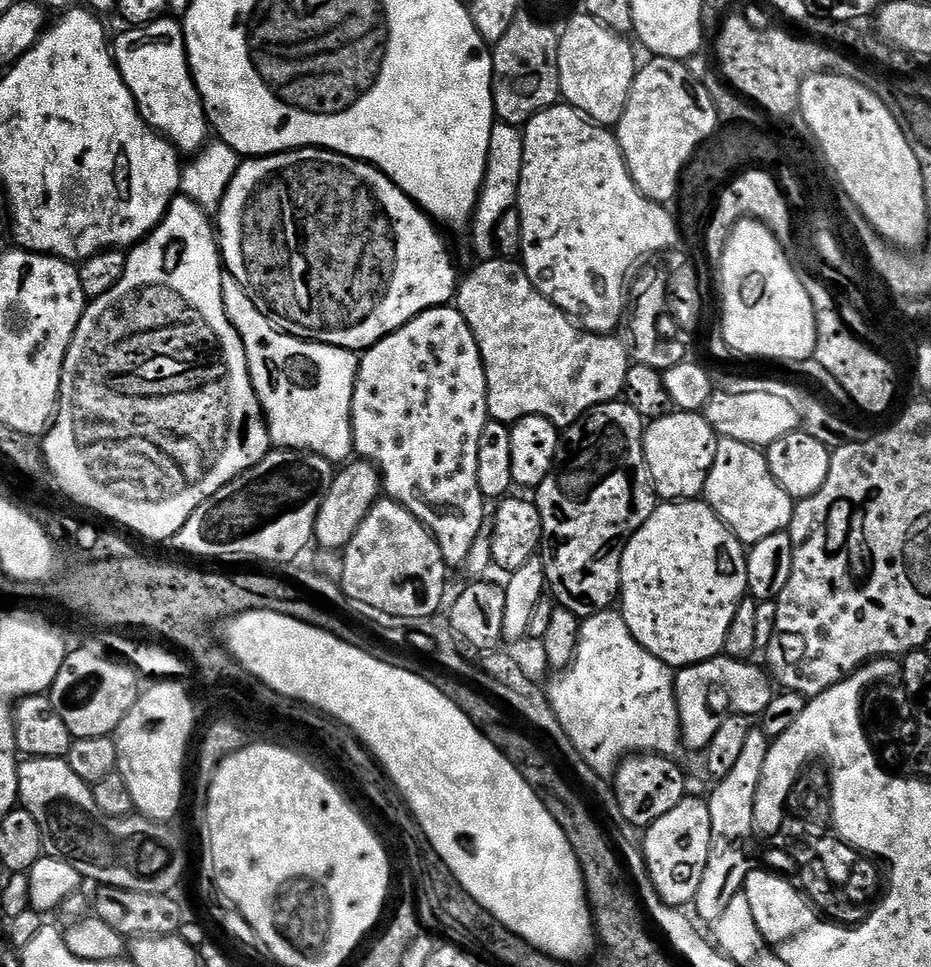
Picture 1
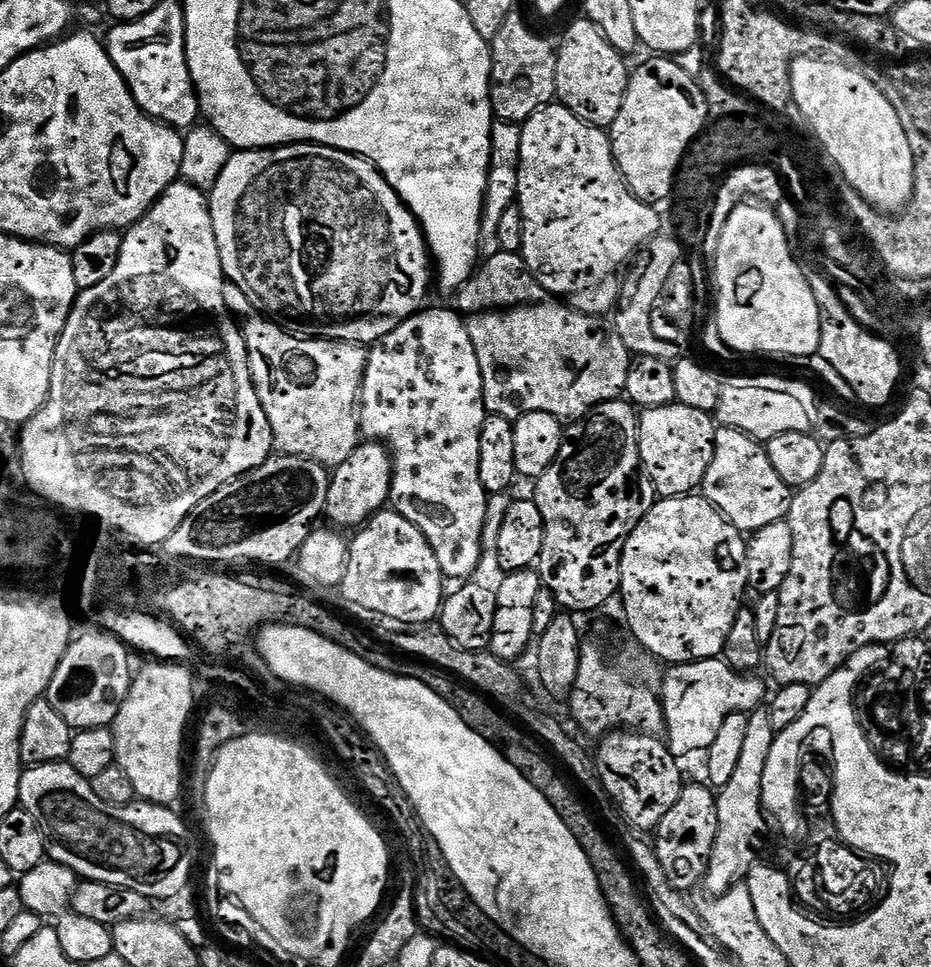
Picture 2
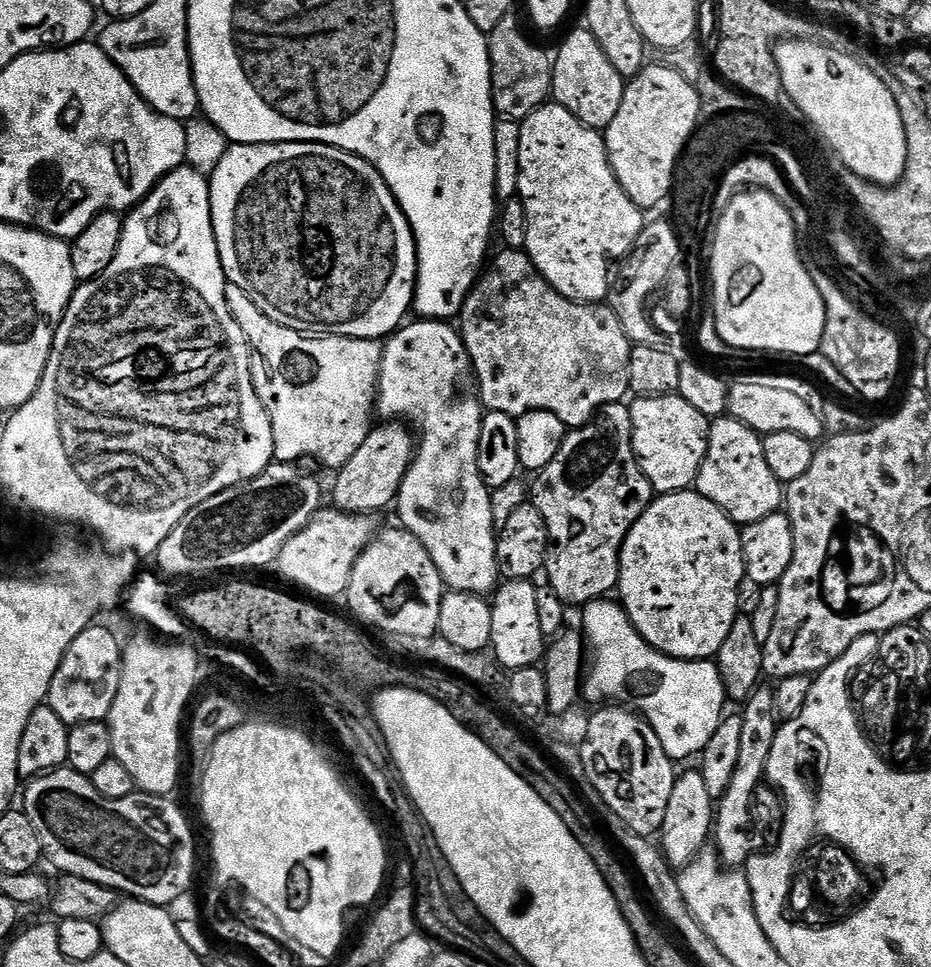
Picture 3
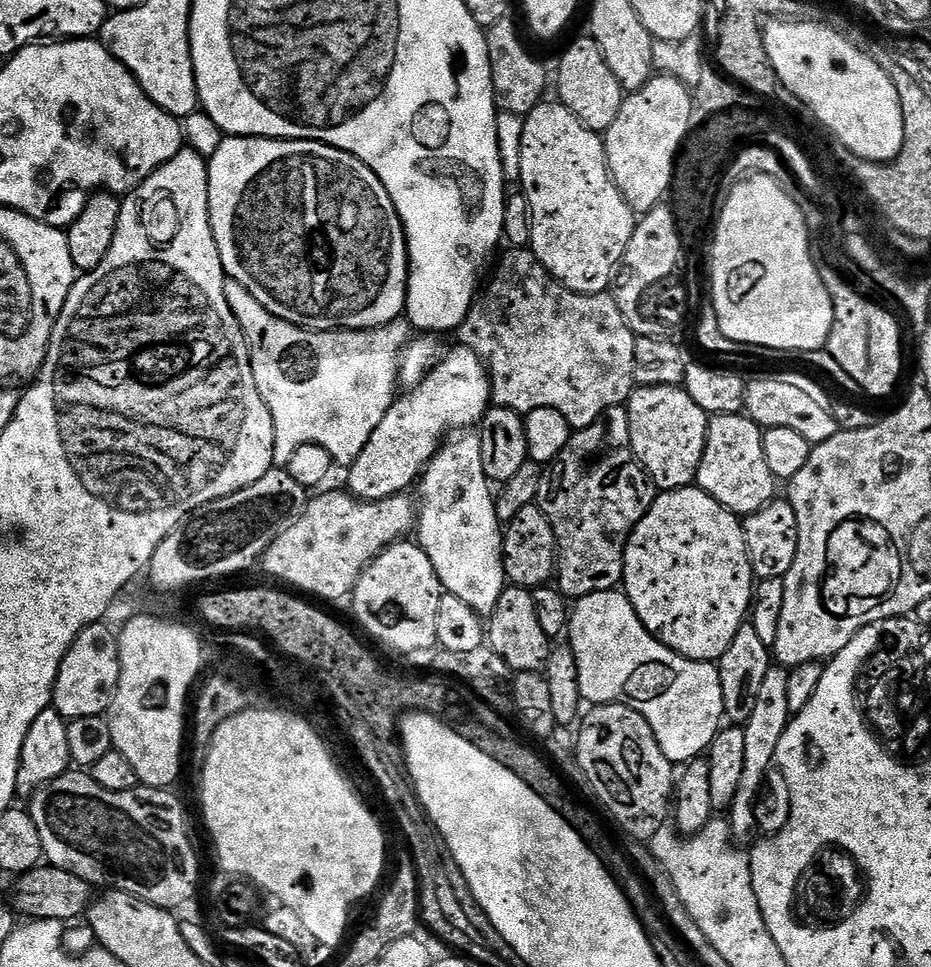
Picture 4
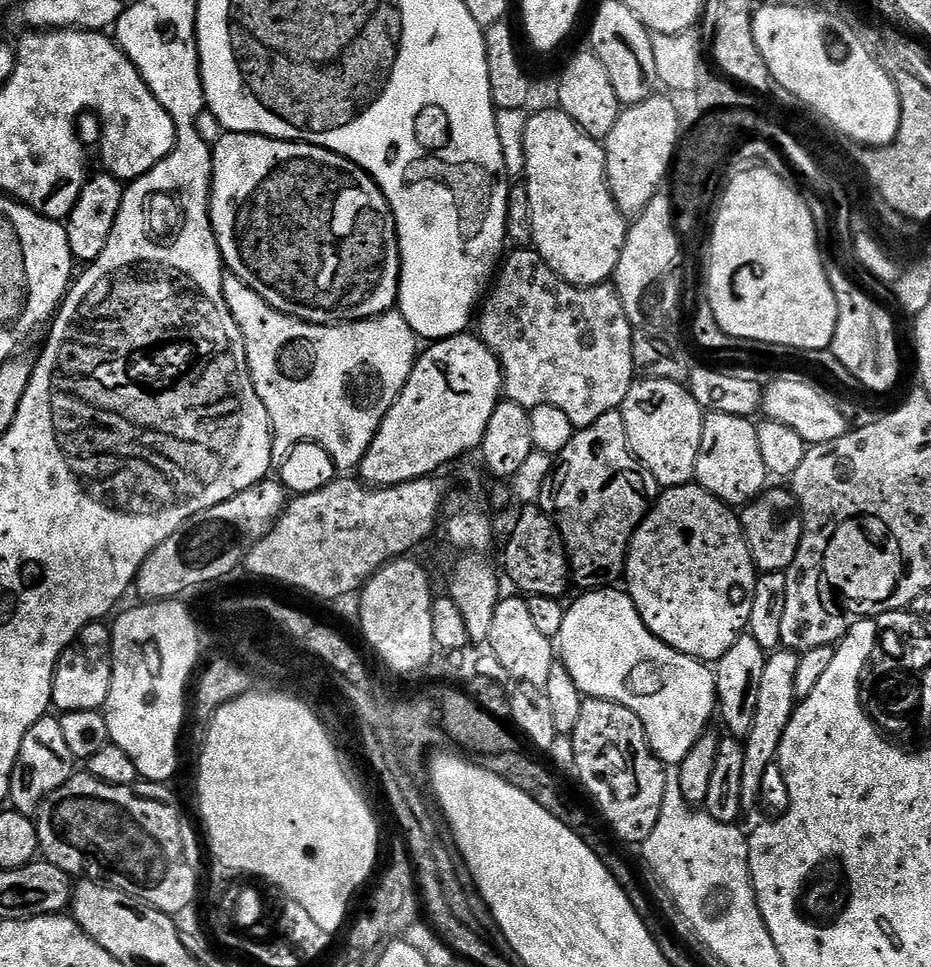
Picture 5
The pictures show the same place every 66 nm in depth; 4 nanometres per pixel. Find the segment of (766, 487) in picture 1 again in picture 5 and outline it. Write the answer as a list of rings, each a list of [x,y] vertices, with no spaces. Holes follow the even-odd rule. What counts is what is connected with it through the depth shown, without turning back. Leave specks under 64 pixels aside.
[[[707,413],[702,430],[702,446],[698,450],[695,483],[723,504],[743,506],[759,496],[769,480],[766,462],[762,462],[762,453],[758,451],[756,424],[747,416]]]

